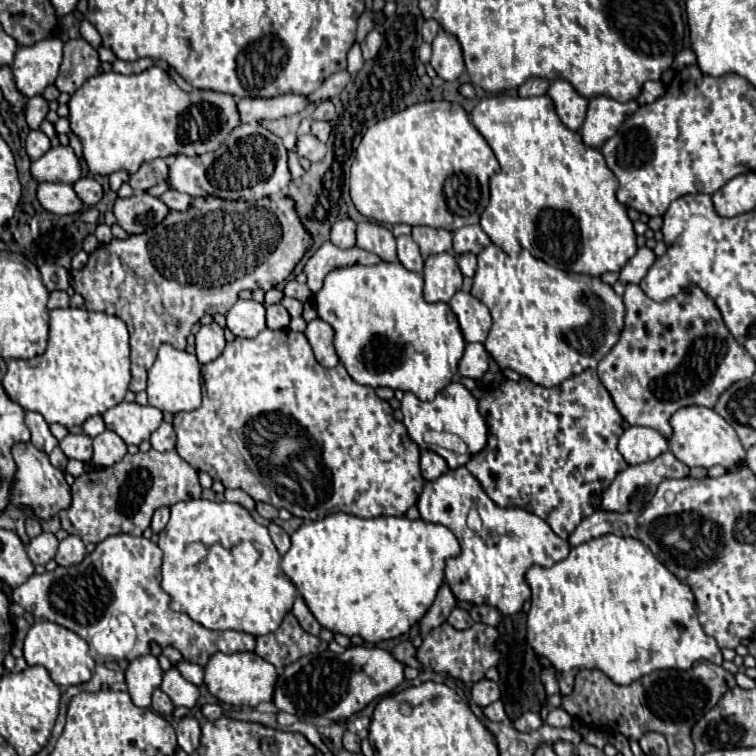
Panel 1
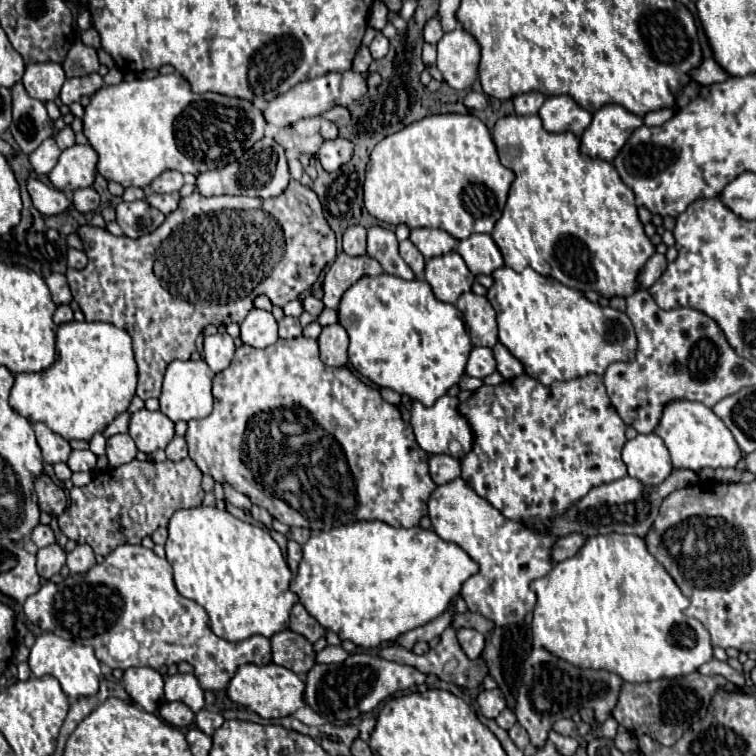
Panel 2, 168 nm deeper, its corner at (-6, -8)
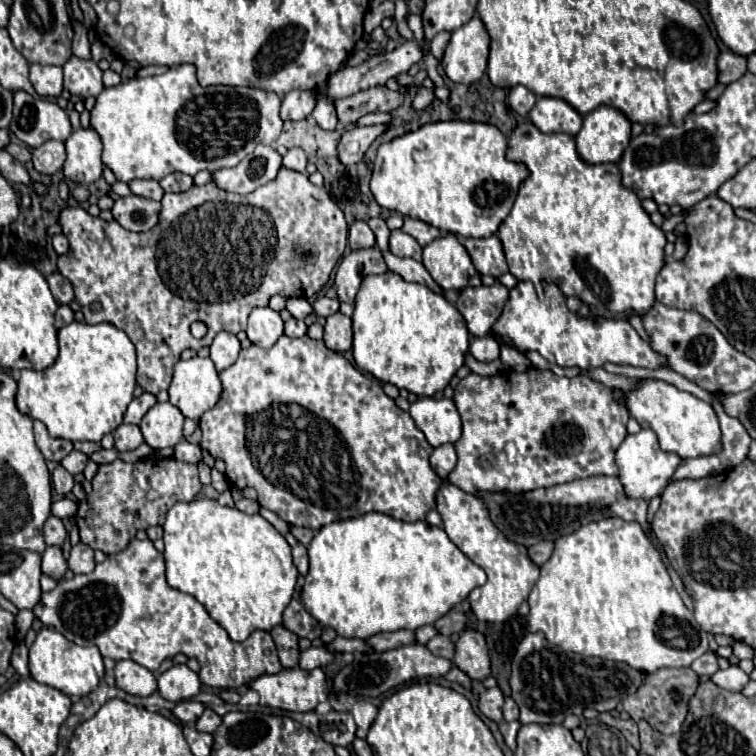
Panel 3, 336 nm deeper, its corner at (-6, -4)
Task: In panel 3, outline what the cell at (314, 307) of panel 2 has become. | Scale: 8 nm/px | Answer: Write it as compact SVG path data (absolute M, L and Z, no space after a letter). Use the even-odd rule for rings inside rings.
M317 297L315 303L313 303L313 311L315 311L315 315L329 317L329 315L339 311L339 301L337 299L329 299L329 297Z

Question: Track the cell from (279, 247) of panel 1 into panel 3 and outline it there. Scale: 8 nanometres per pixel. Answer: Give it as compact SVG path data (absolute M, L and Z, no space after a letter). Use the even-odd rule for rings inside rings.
M285 167L279 171L275 181L259 187L253 197L227 193L217 189L215 183L207 183L201 187L193 185L183 193L167 193L161 199L161 205L159 225L147 233L121 229L117 221L107 223L101 217L91 217L81 207L67 207L61 213L59 223L71 243L71 251L67 257L61 255L57 261L59 273L67 277L75 289L75 301L85 305L81 307L85 321L111 321L117 329L129 335L137 349L137 385L153 395L169 387L173 365L185 349L209 347L219 331L243 331L251 309L265 307L271 295L281 295L285 299L313 297L327 283L329 273L347 247L347 223L343 211L331 201L331 197L327 197L323 187L313 185L307 175ZM93 301L101 301L103 309L99 313L93 313L87 307ZM195 321L207 325L207 335L203 339L191 335L191 323Z

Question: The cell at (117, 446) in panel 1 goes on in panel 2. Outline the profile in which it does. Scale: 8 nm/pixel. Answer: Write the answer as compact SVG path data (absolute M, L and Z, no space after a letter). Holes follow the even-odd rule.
M129 433L113 435L107 439L107 459L109 459L111 467L125 465L125 463L133 461L135 455L137 455L137 447Z

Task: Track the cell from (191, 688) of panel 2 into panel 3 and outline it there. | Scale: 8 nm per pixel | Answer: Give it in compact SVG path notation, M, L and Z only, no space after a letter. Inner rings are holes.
M173 665L159 679L159 693L167 701L183 701L191 699L201 691L201 681L195 671L187 665Z

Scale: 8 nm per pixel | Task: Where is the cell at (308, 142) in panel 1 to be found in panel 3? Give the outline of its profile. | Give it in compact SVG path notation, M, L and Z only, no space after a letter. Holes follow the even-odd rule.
M385 125L371 127L355 127L341 135L337 145L337 157L343 165L355 165L363 159L369 145L385 131Z

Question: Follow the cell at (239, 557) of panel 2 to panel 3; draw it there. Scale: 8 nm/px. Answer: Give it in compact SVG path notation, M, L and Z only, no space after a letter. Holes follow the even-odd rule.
M195 499L189 503L175 503L165 519L165 563L167 583L187 595L193 595L205 605L207 613L227 631L233 641L245 641L253 631L281 625L283 611L295 593L297 569L291 561L291 547L285 537L261 515L247 515L239 509L223 507L215 499Z

